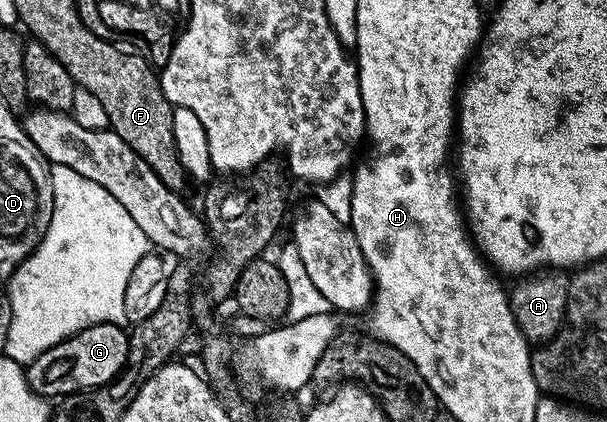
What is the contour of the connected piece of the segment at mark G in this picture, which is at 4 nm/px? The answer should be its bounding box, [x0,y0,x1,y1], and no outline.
[27,324,129,397]

